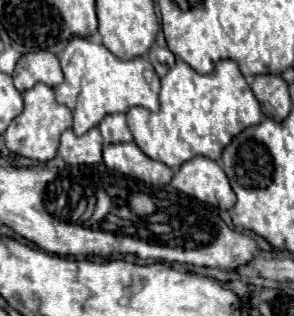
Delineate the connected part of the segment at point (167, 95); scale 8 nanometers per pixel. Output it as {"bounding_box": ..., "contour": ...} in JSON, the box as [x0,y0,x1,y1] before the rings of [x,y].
{"bounding_box":[126,59,262,171],"contour":[[[178,59],[176,67],[162,77],[160,111],[150,113],[142,107],[132,107],[126,117],[134,143],[140,147],[140,151],[176,171],[182,163],[196,155],[218,161],[224,147],[238,133],[262,121],[262,111],[234,61],[224,59],[216,63],[212,73],[200,75]]]}

